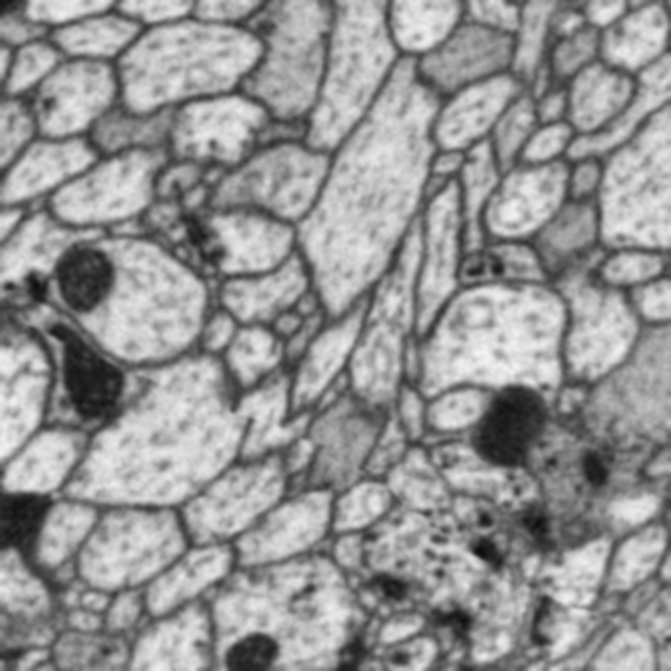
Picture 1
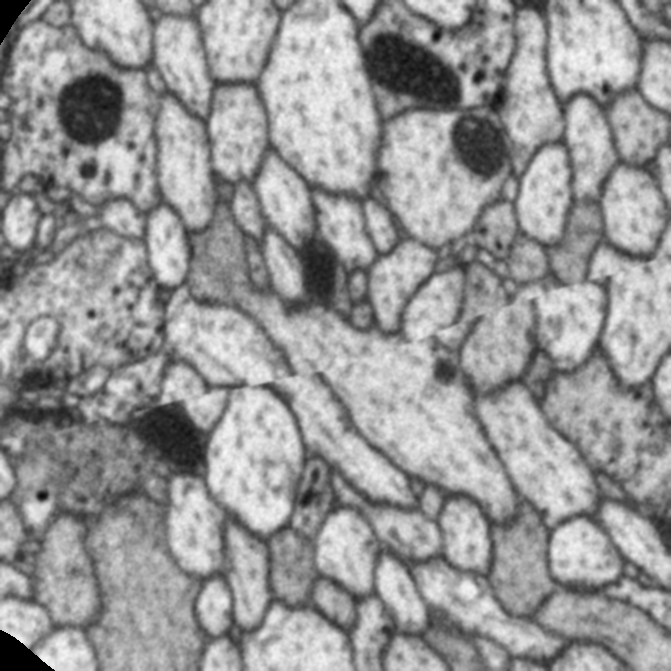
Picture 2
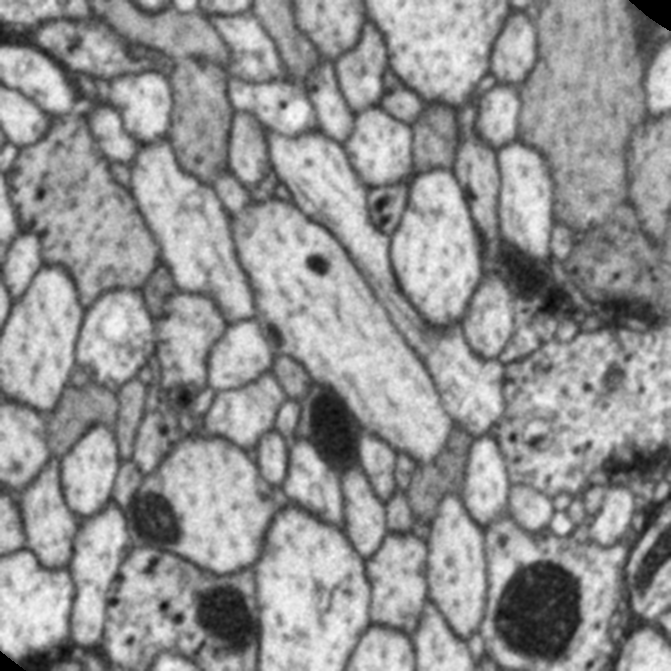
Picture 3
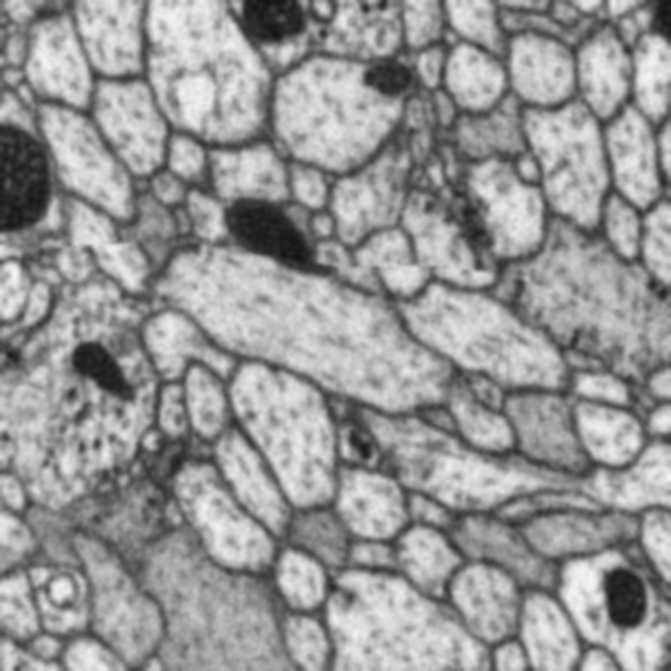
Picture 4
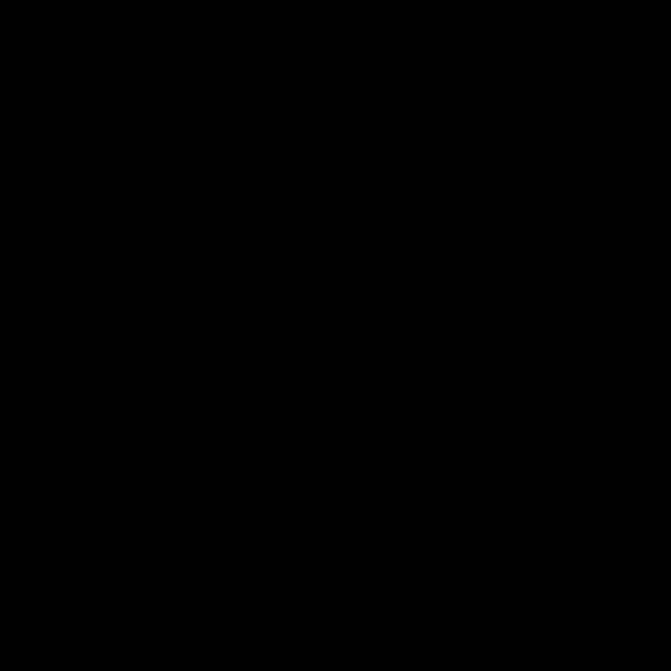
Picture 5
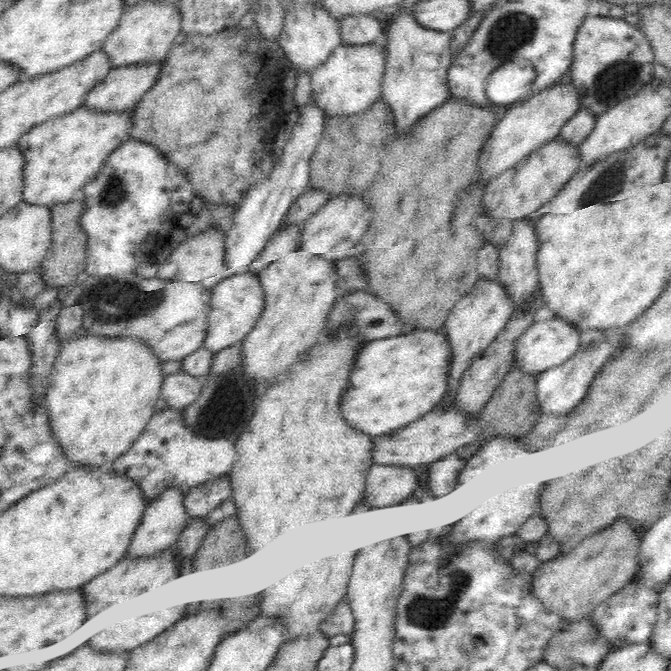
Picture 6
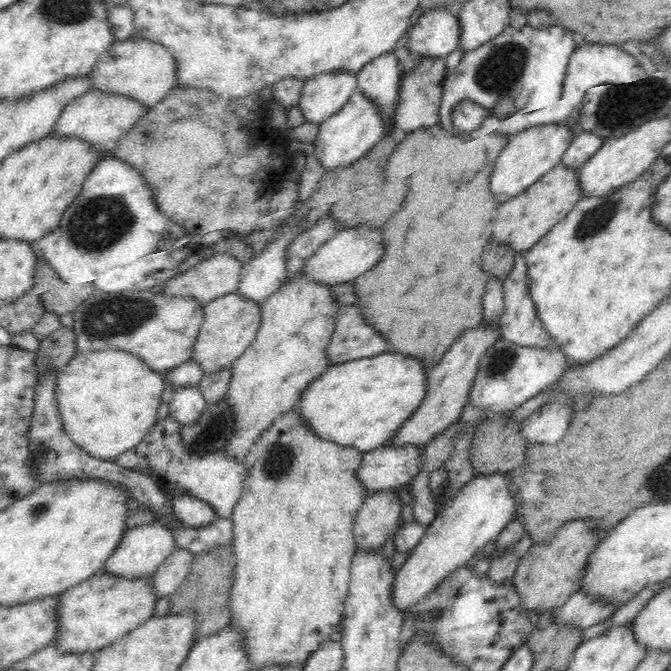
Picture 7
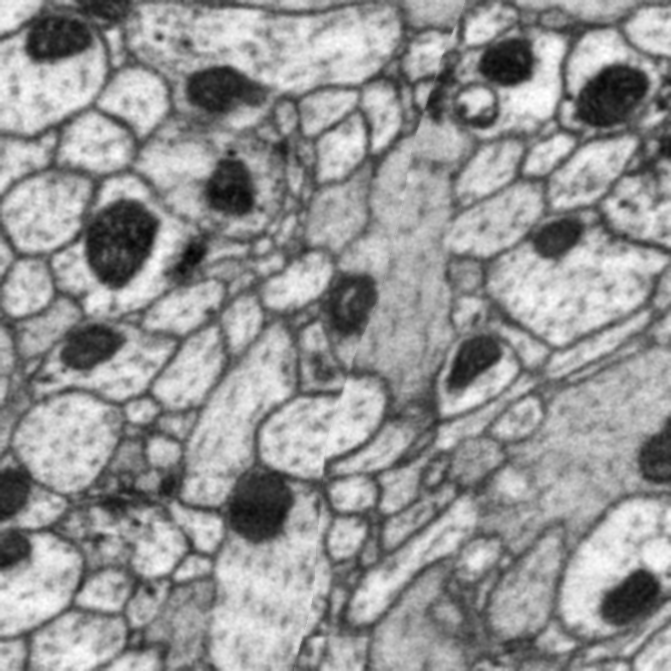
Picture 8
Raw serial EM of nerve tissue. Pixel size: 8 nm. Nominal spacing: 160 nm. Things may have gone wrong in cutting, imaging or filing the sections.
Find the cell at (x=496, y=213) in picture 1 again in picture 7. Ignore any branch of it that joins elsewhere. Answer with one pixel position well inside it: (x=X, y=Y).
(x=450, y=382)

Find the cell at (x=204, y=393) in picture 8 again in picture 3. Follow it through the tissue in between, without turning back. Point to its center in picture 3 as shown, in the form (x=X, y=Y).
(x=241, y=354)

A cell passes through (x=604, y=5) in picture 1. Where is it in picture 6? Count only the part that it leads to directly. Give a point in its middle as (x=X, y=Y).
(x=611, y=60)

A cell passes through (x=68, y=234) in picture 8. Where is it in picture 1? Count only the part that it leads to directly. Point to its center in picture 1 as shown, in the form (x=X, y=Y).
(x=190, y=59)

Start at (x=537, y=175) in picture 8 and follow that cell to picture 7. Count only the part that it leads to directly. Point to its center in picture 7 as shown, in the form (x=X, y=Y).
(x=585, y=145)

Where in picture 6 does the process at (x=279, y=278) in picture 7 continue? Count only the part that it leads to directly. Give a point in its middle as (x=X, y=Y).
(x=255, y=220)

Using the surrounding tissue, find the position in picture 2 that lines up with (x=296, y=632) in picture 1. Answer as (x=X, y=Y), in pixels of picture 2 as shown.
(x=97, y=158)

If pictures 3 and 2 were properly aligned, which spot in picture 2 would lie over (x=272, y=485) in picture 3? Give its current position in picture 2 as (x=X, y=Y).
(x=364, y=182)

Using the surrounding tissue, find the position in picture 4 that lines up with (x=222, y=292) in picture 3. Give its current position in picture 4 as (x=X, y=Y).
(x=466, y=321)

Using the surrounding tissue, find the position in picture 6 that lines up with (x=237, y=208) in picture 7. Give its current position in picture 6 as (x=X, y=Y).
(x=232, y=185)

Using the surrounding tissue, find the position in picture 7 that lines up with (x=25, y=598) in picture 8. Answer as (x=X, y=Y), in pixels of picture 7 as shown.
(x=33, y=579)

